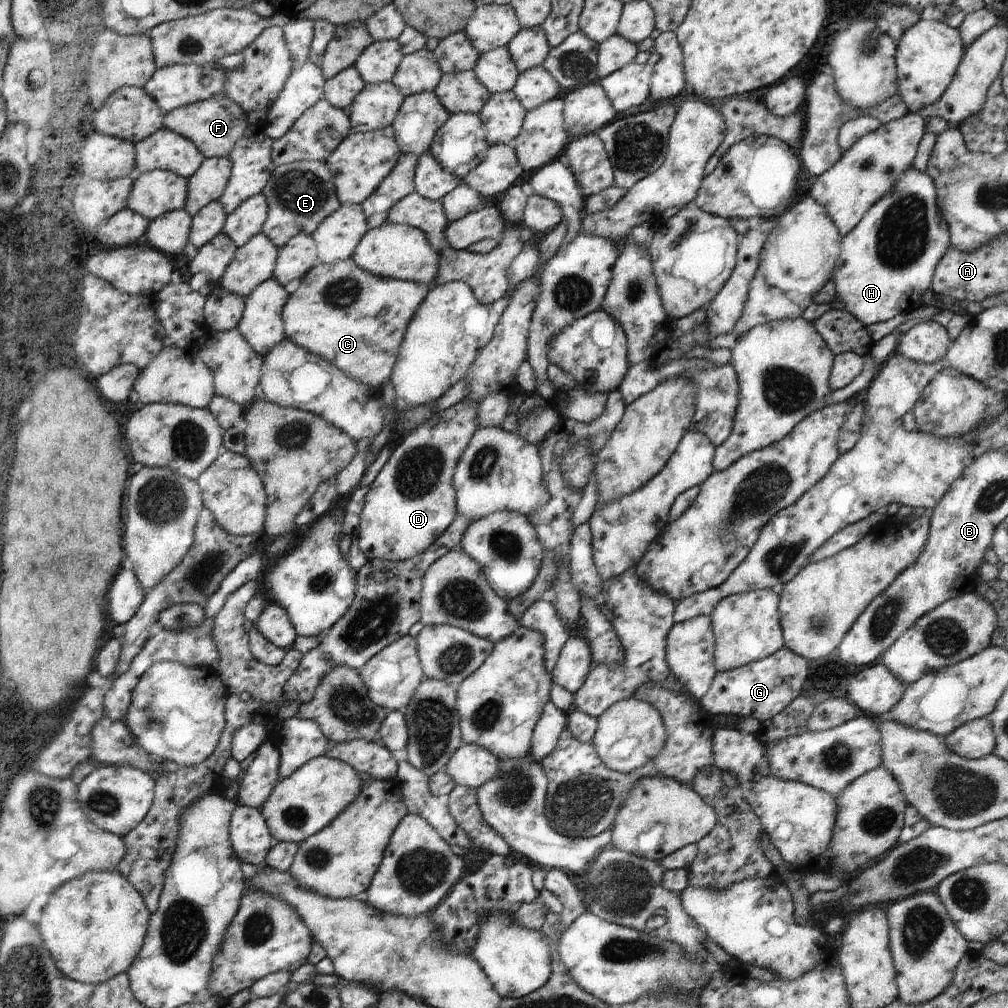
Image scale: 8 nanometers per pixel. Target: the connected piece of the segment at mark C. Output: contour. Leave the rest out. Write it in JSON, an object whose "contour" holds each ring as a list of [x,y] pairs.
{"contour":[[[351,258],[332,264],[318,264],[304,276],[297,291],[287,298],[282,309],[286,338],[317,354],[357,381],[374,389],[389,380],[408,323],[424,300],[430,286],[424,283],[384,278],[362,270]]]}

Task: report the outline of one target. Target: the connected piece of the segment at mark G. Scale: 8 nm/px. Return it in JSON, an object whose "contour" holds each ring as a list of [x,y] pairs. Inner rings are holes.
{"contour":[[[784,646],[766,658],[729,671],[717,671],[699,704],[712,715],[754,717],[760,722],[770,720],[801,693],[802,685],[808,678],[808,668],[805,658]]]}

